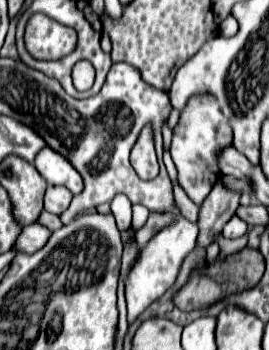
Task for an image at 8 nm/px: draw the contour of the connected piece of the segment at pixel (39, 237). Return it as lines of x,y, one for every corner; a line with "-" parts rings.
28,224
28,226
24,226
24,230
22,230
22,234
18,236
18,240
16,240
16,250
18,252
26,252
26,254
32,254
32,252
36,252
38,248
42,248
44,244
46,244
46,240
50,238
50,230
48,228
44,228
44,226
40,226
40,224

